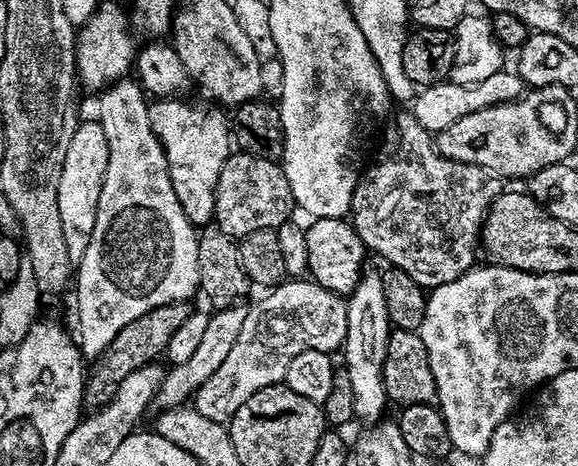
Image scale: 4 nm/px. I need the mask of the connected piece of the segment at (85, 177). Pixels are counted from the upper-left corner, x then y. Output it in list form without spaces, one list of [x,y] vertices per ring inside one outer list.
[[[79,122],[78,128],[72,133],[72,141],[68,141],[68,153],[64,156],[64,169],[60,169],[58,190],[60,226],[64,228],[64,245],[67,246],[71,264],[76,265],[82,260],[84,249],[88,249],[88,241],[92,241],[92,225],[96,225],[96,209],[100,205],[100,189],[104,185],[104,173],[108,173],[108,137],[104,137],[101,123]]]

